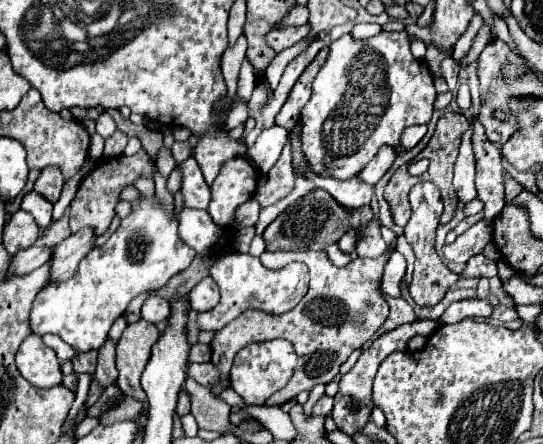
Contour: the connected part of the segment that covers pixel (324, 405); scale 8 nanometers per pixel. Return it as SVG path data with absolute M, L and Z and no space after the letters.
M323 395L317 403L315 403L315 407L313 407L313 415L329 415L331 413L331 409L333 409L333 397L327 397L327 395Z

